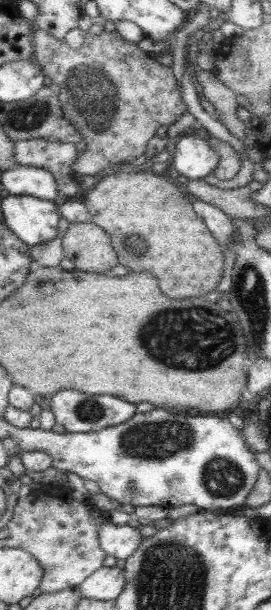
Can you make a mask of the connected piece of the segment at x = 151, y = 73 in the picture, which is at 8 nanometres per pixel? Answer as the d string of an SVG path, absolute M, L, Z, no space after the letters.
M35 27L33 43L36 46L33 60L44 74L47 75L59 88L59 104L63 115L77 127L86 144L81 150L71 172L75 177L91 175L98 177L102 170L115 164L130 164L142 155L147 145L147 139L153 137L153 131L161 125L175 123L187 106L179 97L177 81L171 73L171 67L163 67L151 59L150 52L141 51L139 44L123 40L116 30L102 32L99 35L86 36L83 47L75 48L66 41L59 41L49 31Z

